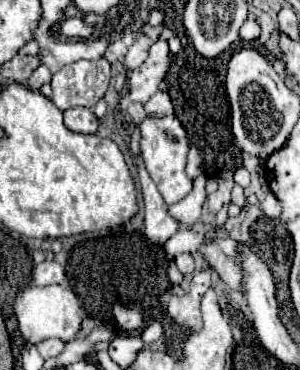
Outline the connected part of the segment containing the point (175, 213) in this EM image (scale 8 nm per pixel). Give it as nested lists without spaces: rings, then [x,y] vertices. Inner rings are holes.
[[[198,176],[194,178],[194,188],[192,192],[180,200],[178,204],[172,204],[168,206],[168,214],[172,218],[176,218],[178,222],[182,222],[184,226],[194,226],[198,220],[200,220],[200,212],[202,212],[202,204],[206,200],[206,192],[204,192],[204,186],[206,186],[206,176]]]

